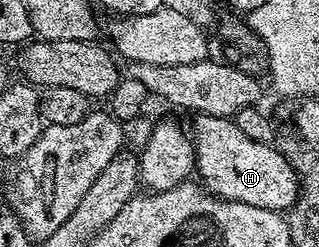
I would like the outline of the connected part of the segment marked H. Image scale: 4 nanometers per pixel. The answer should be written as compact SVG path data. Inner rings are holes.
M201 116L190 127L196 149L198 180L213 196L283 213L292 207L300 192L300 182L290 162L271 143L254 142L238 130L235 119L227 116Z

